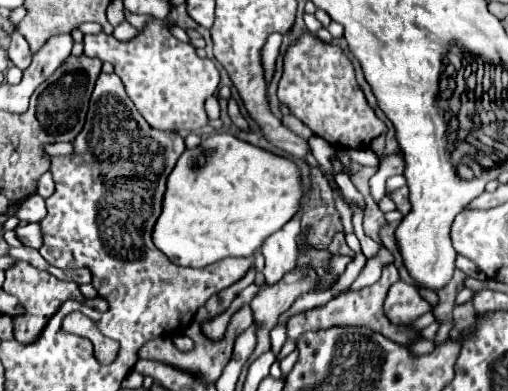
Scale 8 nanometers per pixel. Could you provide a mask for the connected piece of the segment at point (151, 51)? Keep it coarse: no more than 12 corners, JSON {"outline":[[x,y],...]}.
{"outline":[[152,20],[84,36],[152,128],[206,126],[220,74]]}

